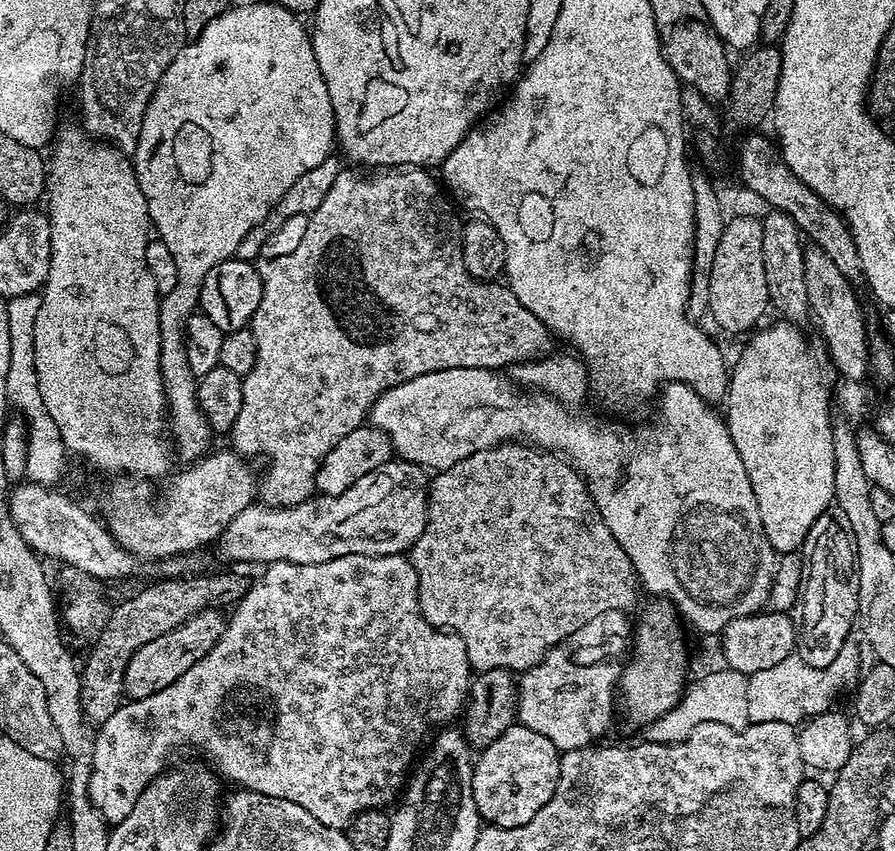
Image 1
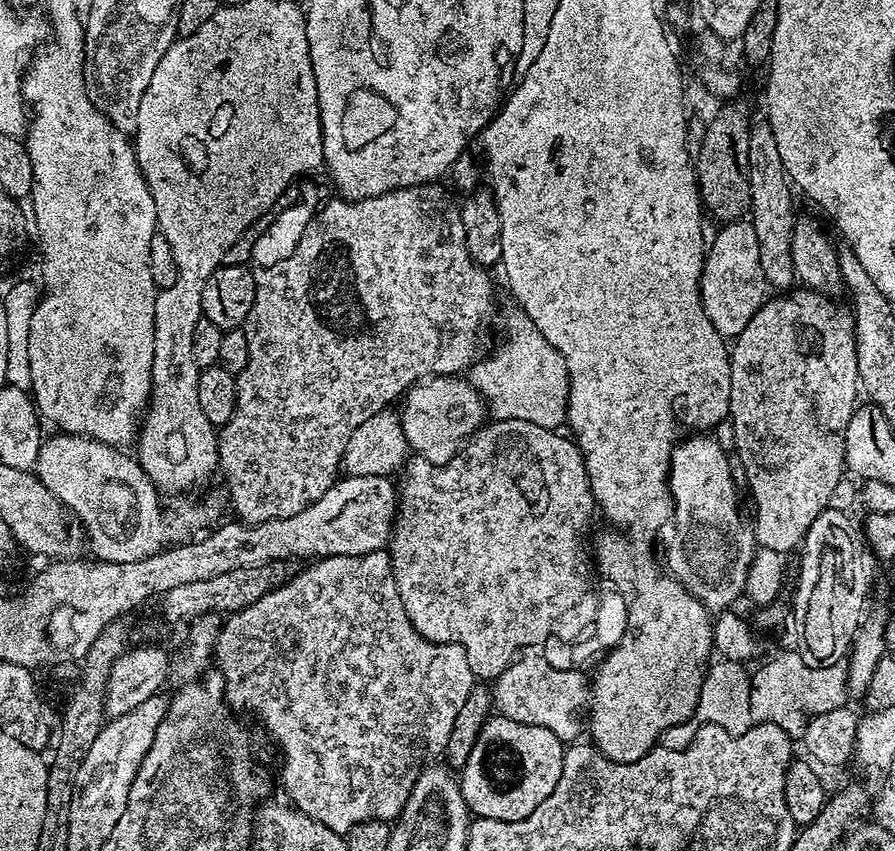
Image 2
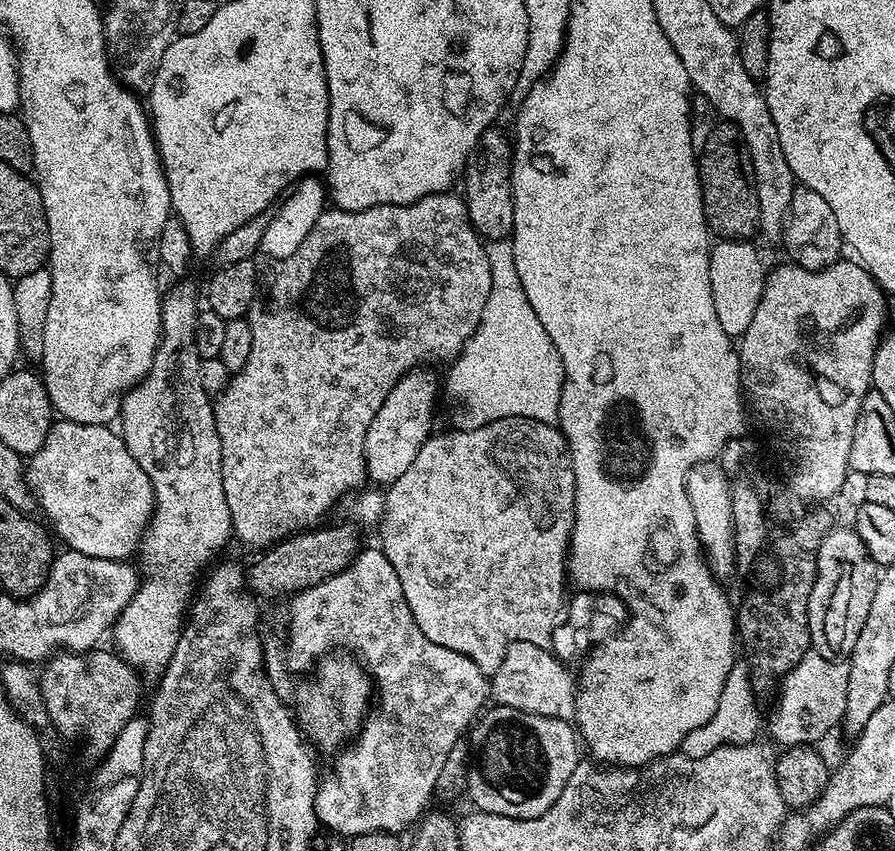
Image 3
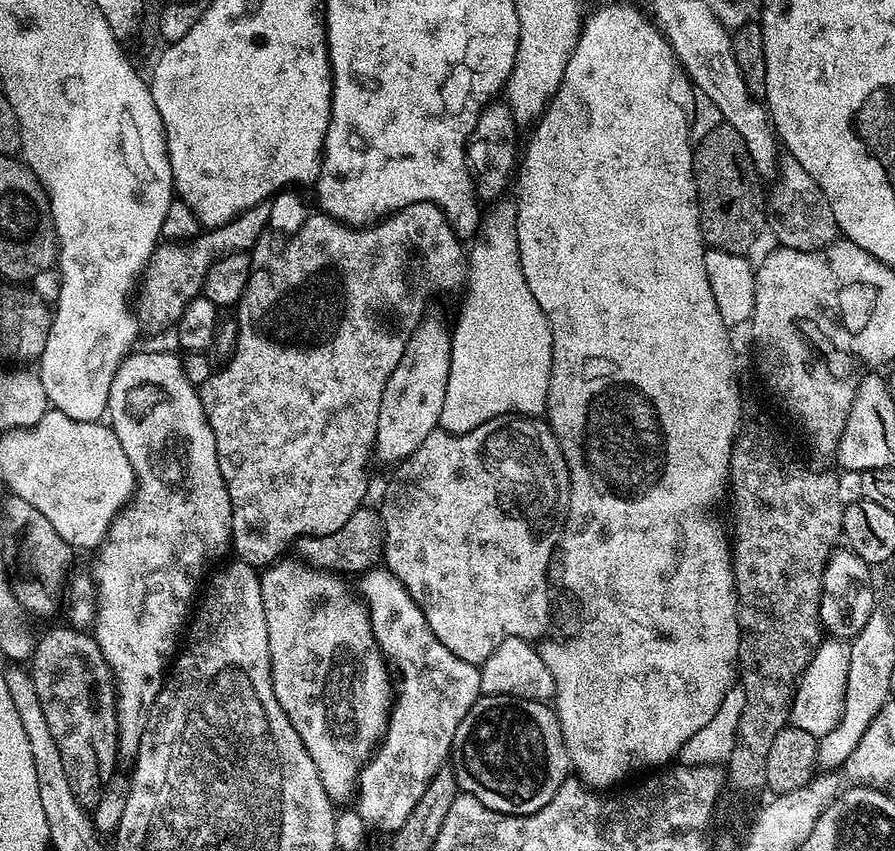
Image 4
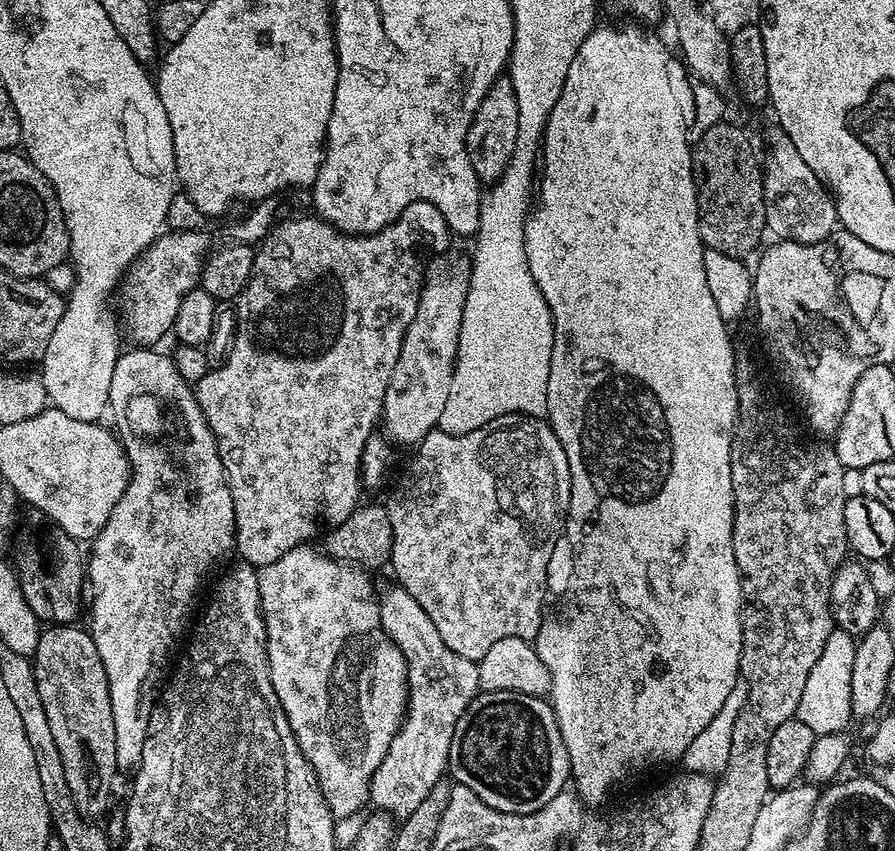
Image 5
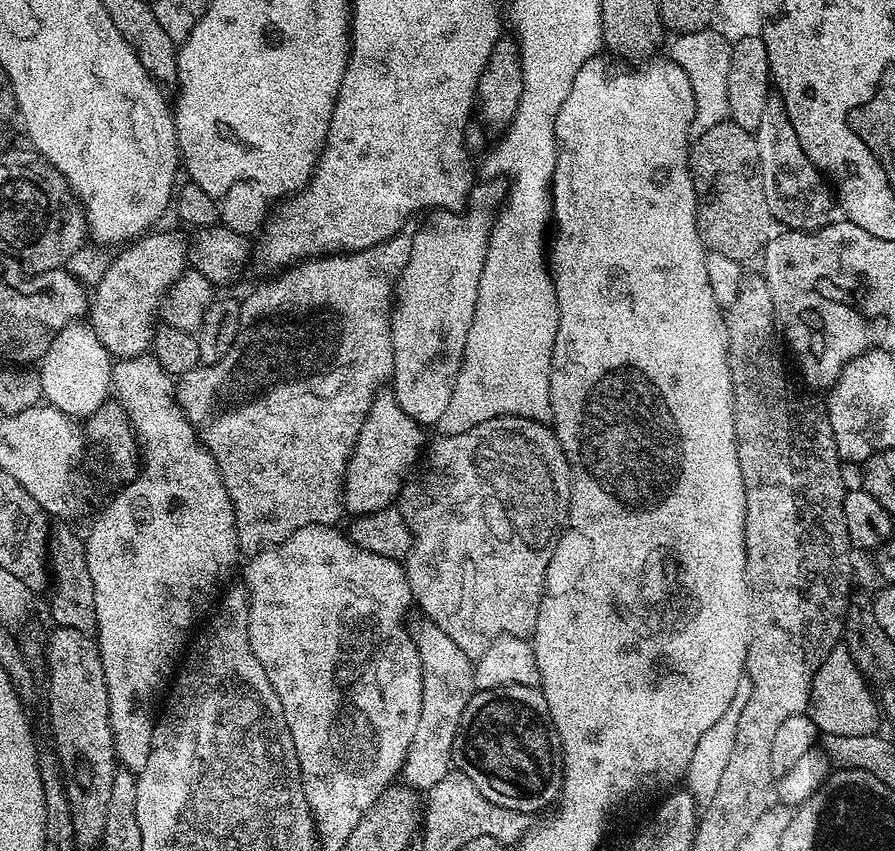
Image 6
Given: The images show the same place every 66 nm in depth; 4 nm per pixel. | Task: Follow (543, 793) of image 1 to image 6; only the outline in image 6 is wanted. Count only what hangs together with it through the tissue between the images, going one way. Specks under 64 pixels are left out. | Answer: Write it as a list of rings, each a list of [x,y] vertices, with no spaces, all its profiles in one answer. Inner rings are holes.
[[[498,686],[494,690],[486,690],[488,696],[482,695],[479,690],[473,691],[470,703],[472,708],[466,706],[468,712],[462,710],[464,724],[458,722],[460,740],[454,738],[452,743],[452,763],[455,771],[466,774],[478,791],[490,802],[498,806],[506,806],[506,810],[518,810],[535,814],[540,812],[548,803],[559,797],[564,786],[564,753],[560,750],[560,736],[552,736],[556,729],[554,722],[548,724],[550,710],[546,706],[546,698],[543,692],[539,696],[536,693],[541,690],[535,687],[528,692],[530,686]],[[516,744],[520,748],[532,748],[532,756],[524,756],[524,752],[516,752]]]

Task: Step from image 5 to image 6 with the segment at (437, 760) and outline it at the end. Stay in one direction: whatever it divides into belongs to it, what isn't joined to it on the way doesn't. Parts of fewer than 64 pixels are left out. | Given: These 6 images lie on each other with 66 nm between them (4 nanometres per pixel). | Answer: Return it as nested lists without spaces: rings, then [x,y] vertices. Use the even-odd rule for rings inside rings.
[[[420,618],[416,625],[411,625],[410,631],[422,666],[422,710],[416,739],[412,741],[404,762],[402,780],[404,778],[403,783],[413,790],[427,790],[442,782],[442,778],[446,778],[453,767],[452,743],[462,710],[470,702],[474,691],[474,664],[469,656],[458,650],[458,645],[449,636],[434,626],[434,622]]]

